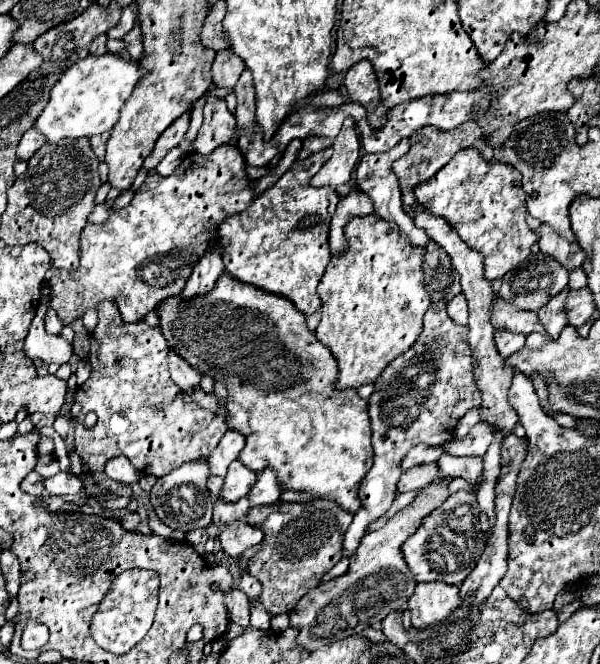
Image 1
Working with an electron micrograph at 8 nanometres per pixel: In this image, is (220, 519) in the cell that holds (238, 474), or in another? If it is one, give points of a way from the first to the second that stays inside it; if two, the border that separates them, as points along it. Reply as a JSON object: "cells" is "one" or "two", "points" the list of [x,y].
{"cells":"two","points":[[217,498],[226,500],[226,503],[236,503],[237,500],[246,497]]}

